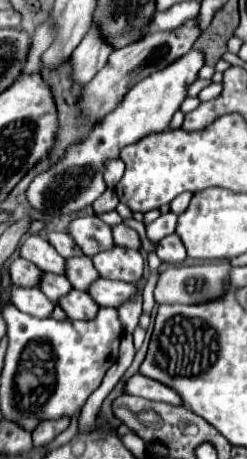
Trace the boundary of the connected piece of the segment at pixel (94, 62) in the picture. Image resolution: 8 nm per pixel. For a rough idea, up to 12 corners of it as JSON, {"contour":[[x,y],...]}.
{"contour":[[98,25],[74,49],[70,77],[88,83],[112,51]]}

